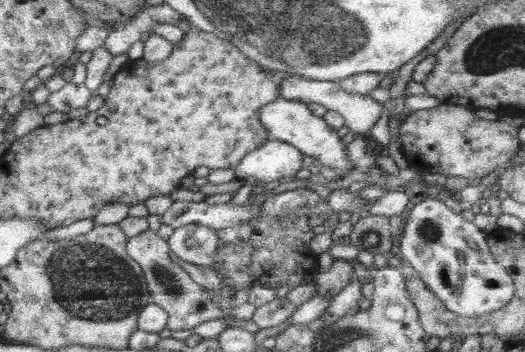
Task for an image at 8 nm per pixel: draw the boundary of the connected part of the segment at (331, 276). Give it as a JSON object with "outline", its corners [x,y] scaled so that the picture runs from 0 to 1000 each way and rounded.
{"outline":[[[638,733],[630,759],[608,773],[602,784],[600,838],[636,847],[657,813],[665,810],[672,778],[672,759],[657,736]]]}

